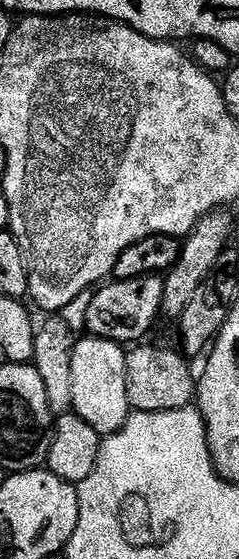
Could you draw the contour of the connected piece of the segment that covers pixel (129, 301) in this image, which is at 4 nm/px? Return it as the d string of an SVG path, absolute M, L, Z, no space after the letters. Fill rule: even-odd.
M145 275L135 279L114 279L99 286L89 299L90 304L86 307L86 327L90 331L87 332L96 339L134 345L145 340L142 338L153 329L154 322L162 315L164 278L162 275Z

